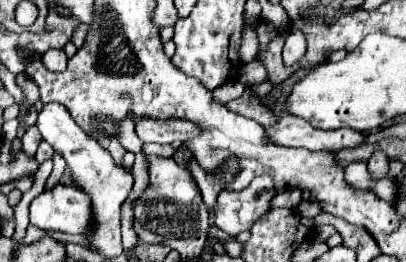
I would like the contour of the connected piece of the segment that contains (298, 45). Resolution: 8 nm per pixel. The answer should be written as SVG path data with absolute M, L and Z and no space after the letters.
M298 30L298 32L292 32L284 44L284 64L286 66L292 66L294 62L298 62L306 52L306 40L304 40L304 34Z

